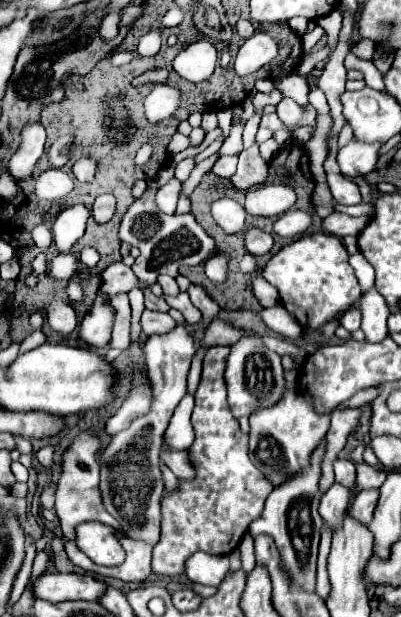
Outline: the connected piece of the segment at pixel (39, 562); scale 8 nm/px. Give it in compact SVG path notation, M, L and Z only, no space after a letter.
M44 550L36 554L36 558L34 558L34 572L32 572L30 580L32 580L32 578L36 578L36 576L40 576L40 572L44 572L44 570L46 570L48 560L50 560L50 558L48 558L48 554L46 554Z

